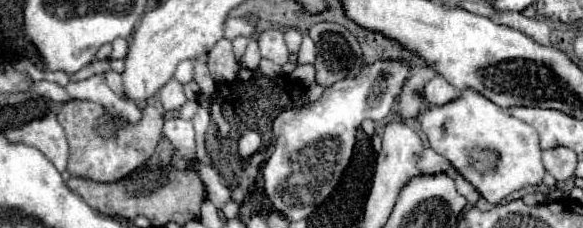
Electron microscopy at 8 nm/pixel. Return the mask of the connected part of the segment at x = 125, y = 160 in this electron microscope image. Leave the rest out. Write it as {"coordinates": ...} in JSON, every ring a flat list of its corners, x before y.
{"coordinates":[[68,101,66,105,60,107,58,111,58,121,66,131,66,139,70,145,70,159,66,171,72,177,82,177,82,179,94,179,98,183,114,183,118,179,124,179,132,171,136,171,150,155,154,153,160,137,162,137,162,125,164,119,158,113,154,105,146,105,142,109,142,121,136,125,126,125,122,131,112,141,104,141,96,135,92,129,94,119,102,113,102,105,92,103,92,101]]}

